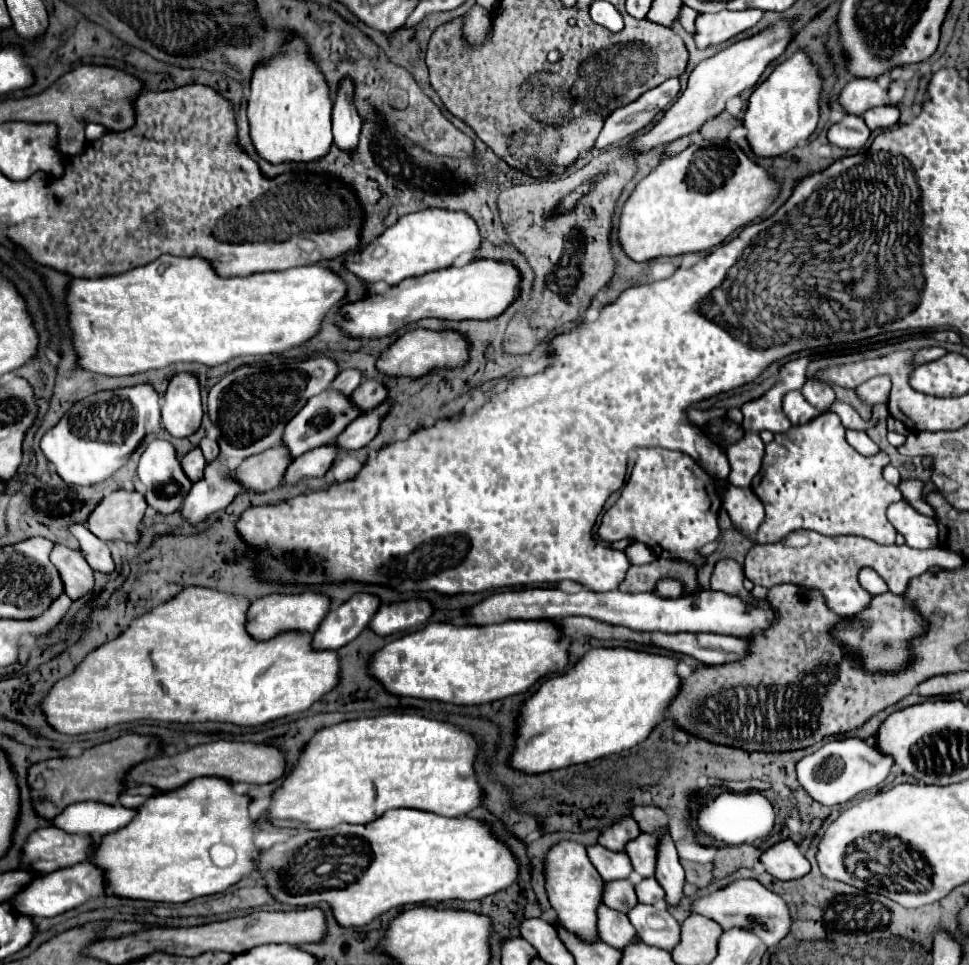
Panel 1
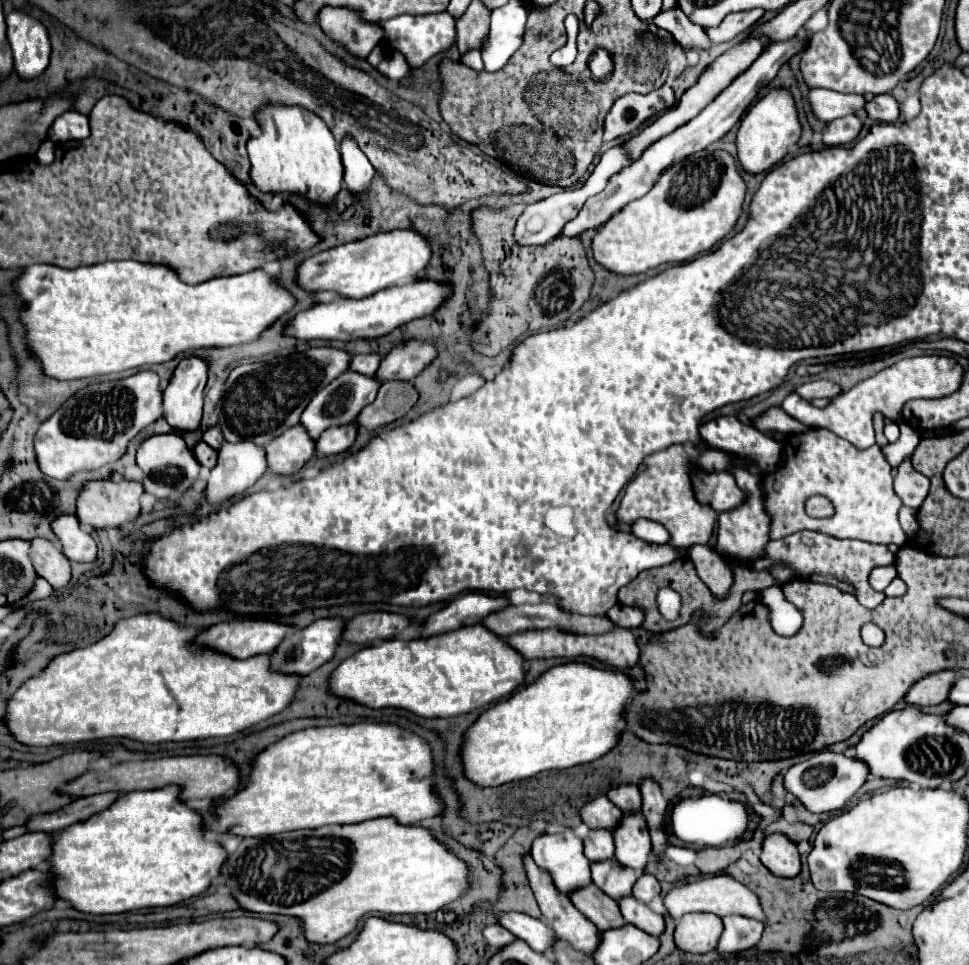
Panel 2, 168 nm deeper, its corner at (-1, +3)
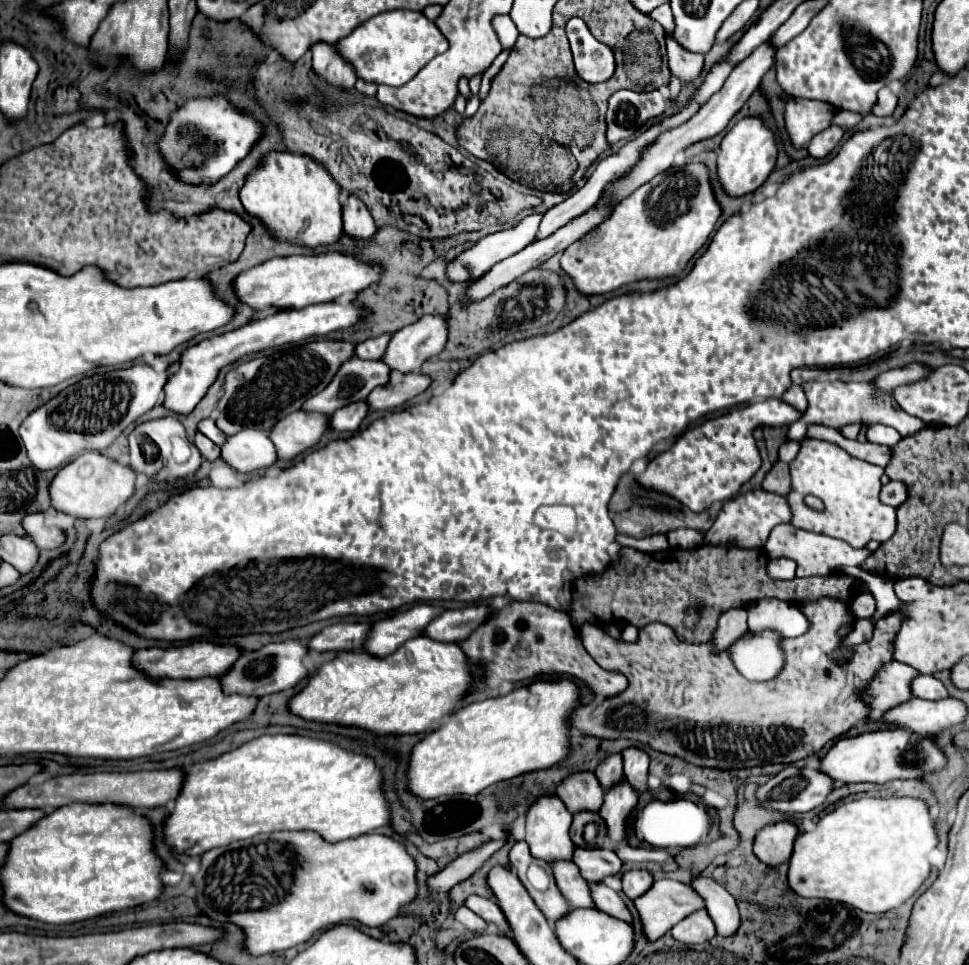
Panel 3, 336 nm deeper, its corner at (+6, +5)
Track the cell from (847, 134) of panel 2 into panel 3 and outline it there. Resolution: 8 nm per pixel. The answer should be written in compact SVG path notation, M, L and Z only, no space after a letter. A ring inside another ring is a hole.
M839 125L827 127L825 131L821 131L821 135L815 135L809 141L809 147L807 147L809 155L815 157L815 159L821 159L821 157L829 155L839 145L839 141L843 139L843 133L845 133L845 129L839 127Z

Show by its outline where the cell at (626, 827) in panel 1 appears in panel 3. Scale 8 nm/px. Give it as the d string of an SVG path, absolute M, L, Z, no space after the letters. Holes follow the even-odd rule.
M589 771L575 773L567 777L559 787L557 787L559 799L565 803L569 813L581 813L581 811L593 811L597 813L603 803L605 791L599 787L597 777Z

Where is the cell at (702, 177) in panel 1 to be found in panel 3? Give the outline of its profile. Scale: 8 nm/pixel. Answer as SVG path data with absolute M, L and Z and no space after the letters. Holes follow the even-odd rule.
M689 161L681 167L669 167L661 175L655 175L645 187L639 187L629 199L623 199L613 215L597 229L589 231L583 239L569 245L561 257L561 267L573 277L577 289L585 295L609 293L621 285L647 277L671 277L685 269L687 261L705 245L717 219L721 217L721 205L715 199L715 191L705 163Z

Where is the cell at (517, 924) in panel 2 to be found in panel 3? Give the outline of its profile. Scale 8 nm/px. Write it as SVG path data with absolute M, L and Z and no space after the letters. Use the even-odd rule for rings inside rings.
M471 895L471 897L465 901L465 905L467 905L473 913L477 913L481 919L485 919L487 923L499 925L505 933L511 931L505 915L503 915L503 911L501 911L501 907L499 907L493 899L485 899L485 897L479 897L479 895Z

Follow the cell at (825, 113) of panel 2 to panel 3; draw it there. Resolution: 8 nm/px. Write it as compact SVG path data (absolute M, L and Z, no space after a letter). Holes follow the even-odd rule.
M791 97L785 107L785 125L793 145L803 147L813 135L827 129L837 109L831 103Z

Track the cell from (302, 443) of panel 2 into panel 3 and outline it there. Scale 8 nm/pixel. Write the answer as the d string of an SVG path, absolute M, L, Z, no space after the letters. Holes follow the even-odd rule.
M303 411L281 419L269 433L269 439L277 447L277 459L289 461L311 449L327 431L327 421L325 415Z

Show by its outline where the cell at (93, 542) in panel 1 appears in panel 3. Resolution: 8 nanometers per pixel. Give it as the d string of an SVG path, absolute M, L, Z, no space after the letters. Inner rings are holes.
M49 509L45 513L25 515L25 519L23 519L23 527L27 531L27 537L33 539L39 549L59 549L67 539L65 531L51 523L53 515L55 515L55 511Z

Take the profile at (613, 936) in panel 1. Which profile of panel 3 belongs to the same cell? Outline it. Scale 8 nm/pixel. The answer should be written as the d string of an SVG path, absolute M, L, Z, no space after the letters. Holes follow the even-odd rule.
M573 861L569 863L553 863L553 875L557 881L559 891L569 901L573 909L595 909L595 903L591 899L589 883L581 879L581 873L577 871L577 865Z

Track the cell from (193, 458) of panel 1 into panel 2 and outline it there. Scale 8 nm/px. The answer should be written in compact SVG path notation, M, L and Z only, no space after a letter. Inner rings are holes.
M200 441L200 443L194 447L194 453L196 453L196 459L200 461L200 465L204 465L204 467L208 467L208 469L212 469L212 467L216 465L216 461L218 461L218 451L212 449L210 445L206 445L204 441Z

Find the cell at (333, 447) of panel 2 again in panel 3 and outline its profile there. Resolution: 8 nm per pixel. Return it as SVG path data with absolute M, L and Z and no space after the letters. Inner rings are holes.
M357 401L357 403L351 403L349 407L343 407L339 411L335 411L331 417L329 417L329 429L331 431L357 431L361 421L365 419L369 407L365 401Z

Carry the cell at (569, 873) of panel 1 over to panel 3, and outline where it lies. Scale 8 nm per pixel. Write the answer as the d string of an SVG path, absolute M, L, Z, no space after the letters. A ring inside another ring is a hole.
M557 797L537 799L527 811L525 841L531 855L547 861L571 861L575 843L569 837L573 815Z

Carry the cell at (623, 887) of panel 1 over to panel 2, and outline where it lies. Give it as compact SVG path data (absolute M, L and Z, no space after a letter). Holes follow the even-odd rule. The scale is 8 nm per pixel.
M616 859L596 861L590 865L590 871L592 871L592 883L600 887L606 895L610 895L612 899L630 895L632 885L638 879L638 873L634 869L620 865Z

